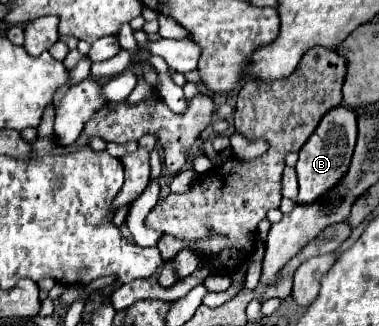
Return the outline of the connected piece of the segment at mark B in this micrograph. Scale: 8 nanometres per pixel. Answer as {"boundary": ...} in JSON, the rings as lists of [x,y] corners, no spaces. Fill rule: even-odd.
{"boundary":[[[344,105],[330,109],[318,123],[312,137],[300,149],[300,159],[296,163],[296,173],[300,183],[298,203],[312,203],[320,199],[330,187],[334,187],[340,181],[340,177],[346,173],[350,165],[354,145],[356,145],[356,111]]]}

